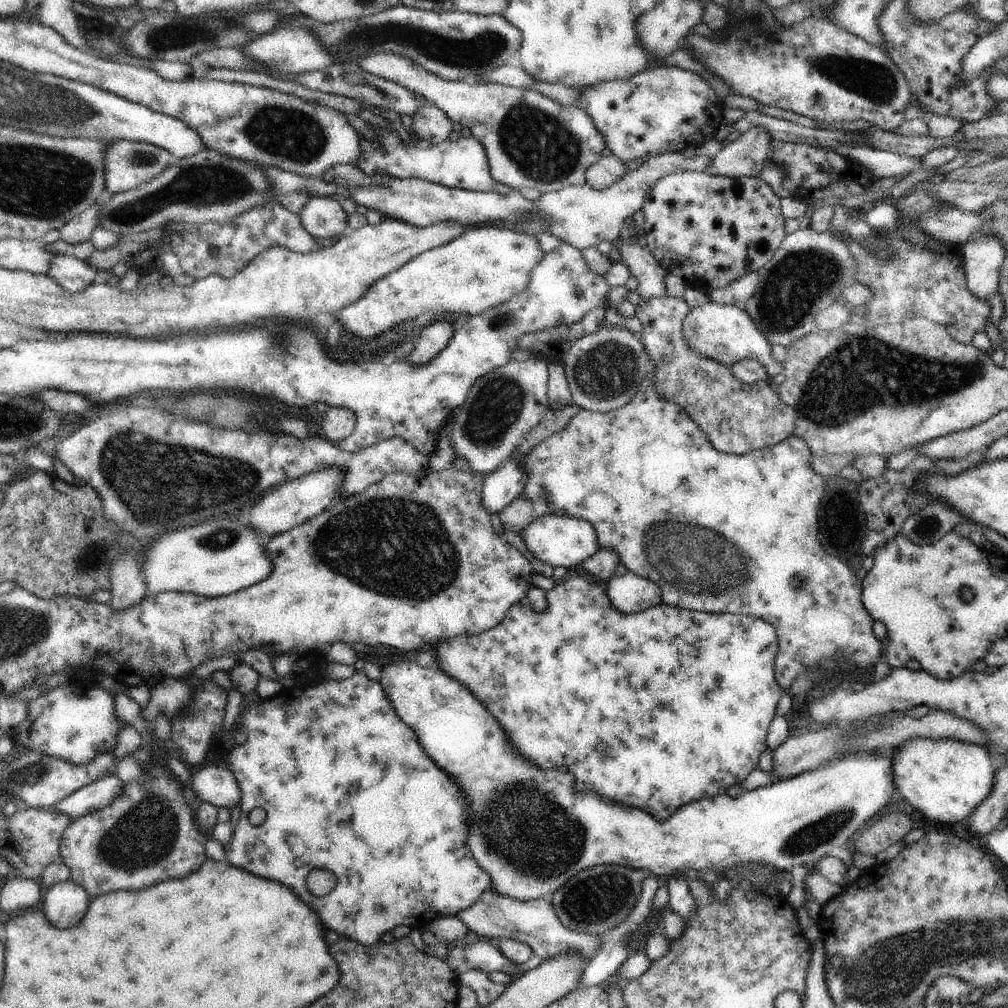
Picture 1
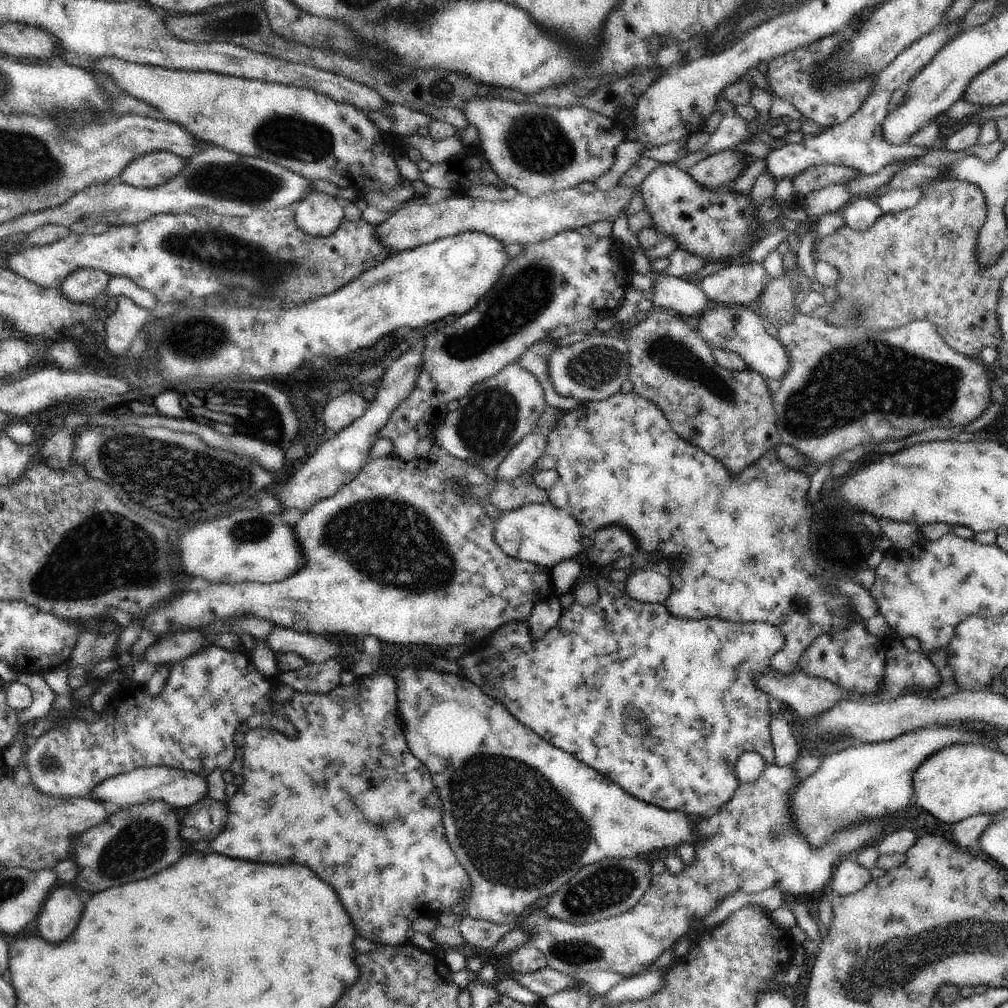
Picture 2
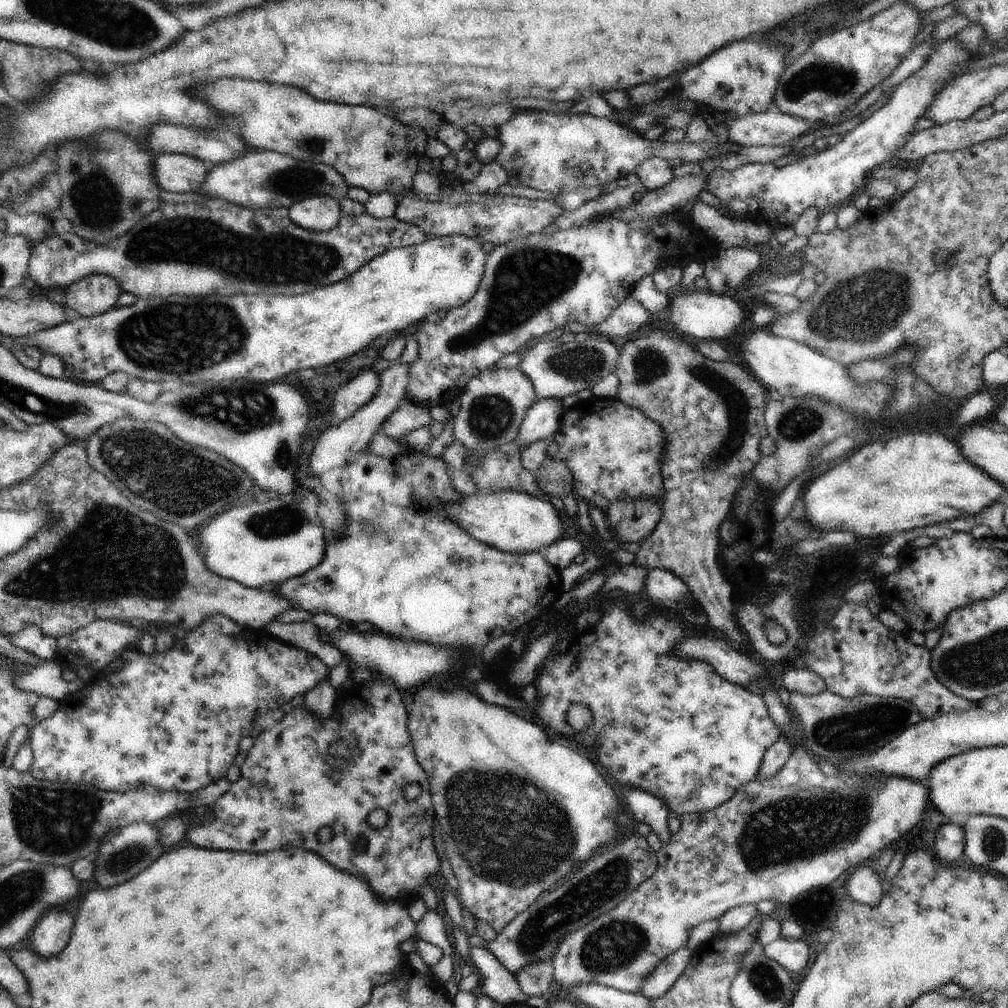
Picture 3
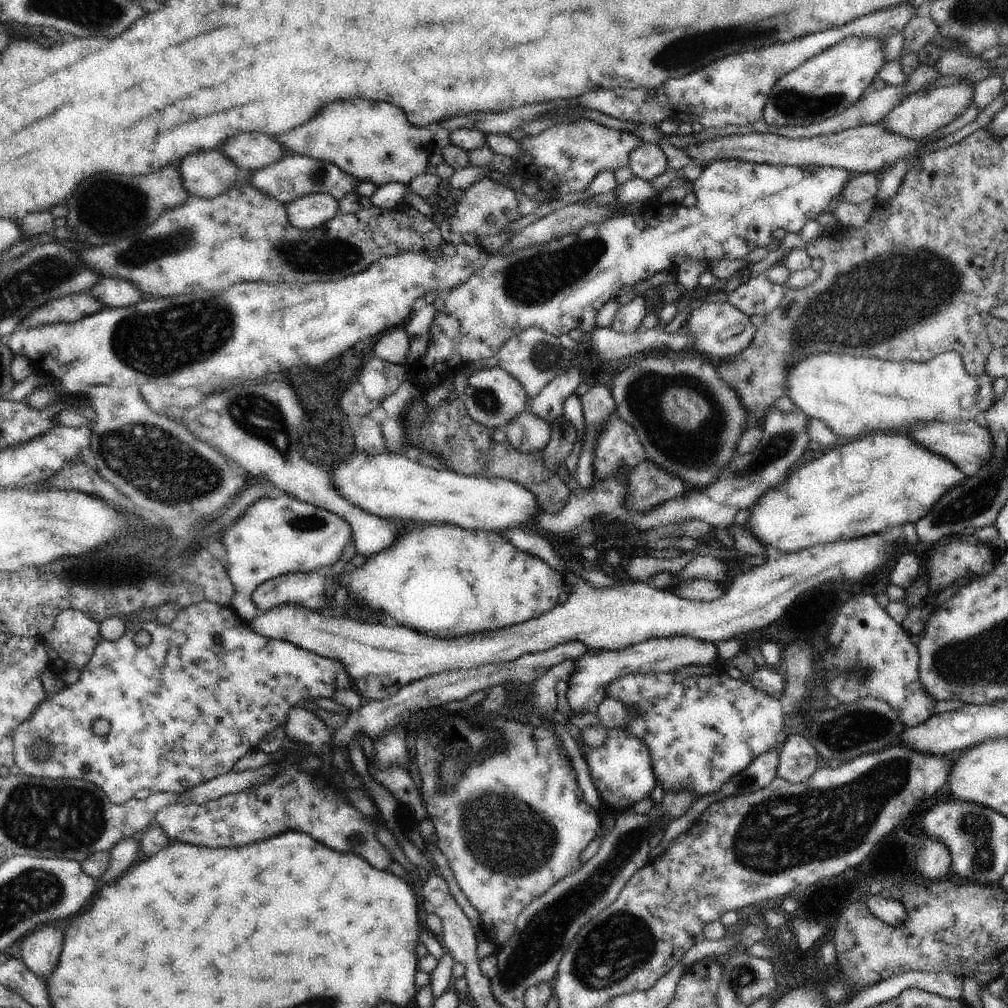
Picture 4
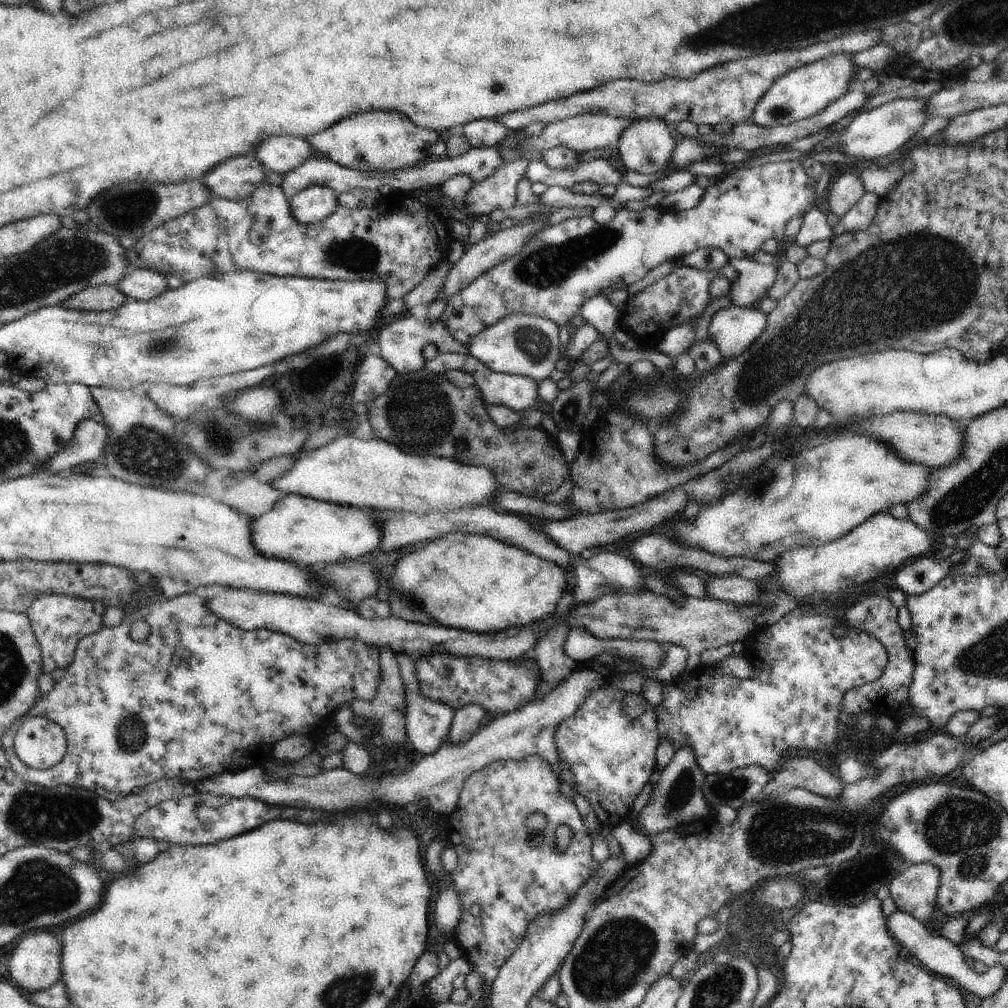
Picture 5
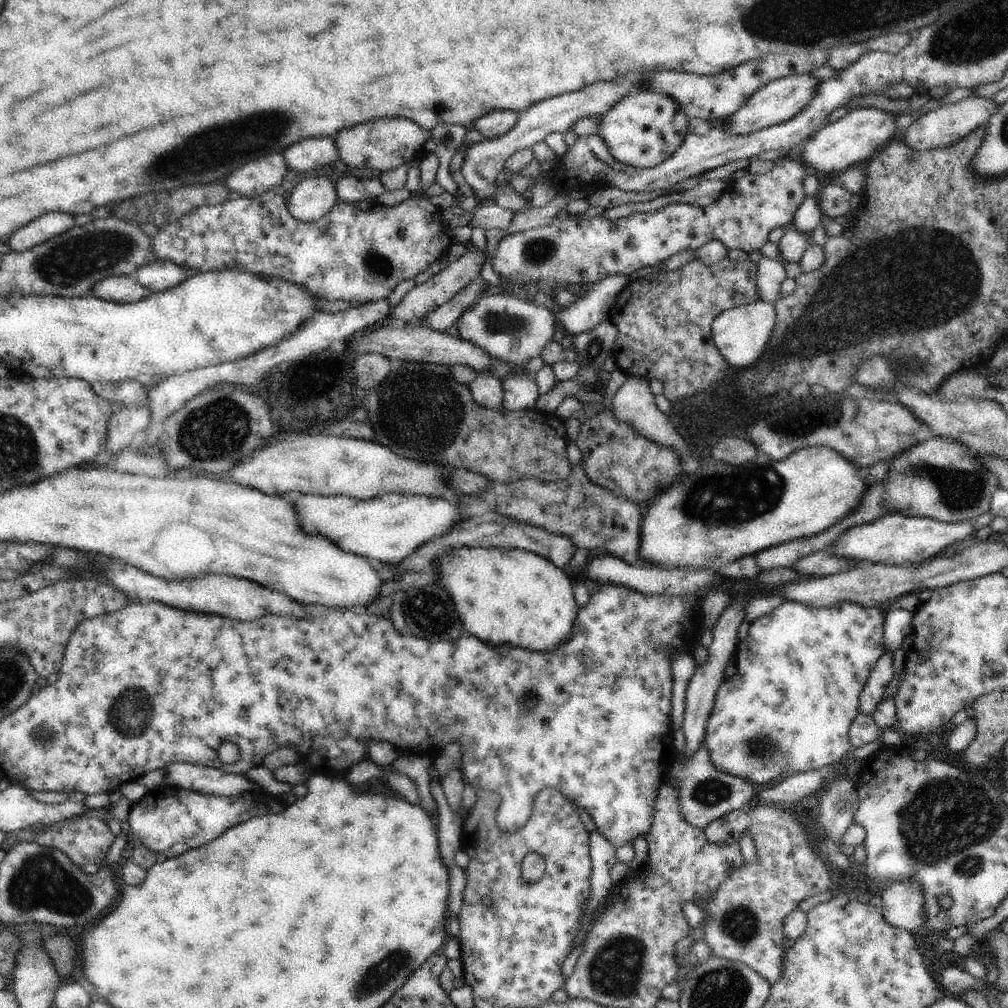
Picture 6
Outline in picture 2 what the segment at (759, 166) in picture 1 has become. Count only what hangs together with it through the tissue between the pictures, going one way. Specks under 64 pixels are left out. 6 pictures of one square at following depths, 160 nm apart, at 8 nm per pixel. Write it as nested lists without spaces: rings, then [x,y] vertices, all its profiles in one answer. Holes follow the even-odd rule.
[[[735,146],[703,158],[688,172],[695,181],[712,190],[729,185],[747,169],[747,154],[734,148]]]

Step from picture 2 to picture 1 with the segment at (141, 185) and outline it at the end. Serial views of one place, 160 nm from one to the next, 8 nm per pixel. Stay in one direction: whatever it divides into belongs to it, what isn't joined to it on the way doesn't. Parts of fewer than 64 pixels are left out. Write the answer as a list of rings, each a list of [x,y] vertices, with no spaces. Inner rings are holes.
[[[115,141],[107,146],[104,153],[105,185],[104,188],[115,195],[136,189],[162,174],[169,166],[170,153],[150,143],[138,141]]]

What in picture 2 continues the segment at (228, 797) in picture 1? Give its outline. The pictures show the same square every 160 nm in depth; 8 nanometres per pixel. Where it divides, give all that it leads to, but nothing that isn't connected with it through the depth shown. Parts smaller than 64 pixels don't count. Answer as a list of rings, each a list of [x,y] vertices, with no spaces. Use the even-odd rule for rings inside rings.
[[[156,765],[140,767],[106,779],[90,791],[89,798],[114,810],[141,805],[149,801],[163,800],[184,811],[200,799],[208,797],[208,789],[207,778],[201,774]]]

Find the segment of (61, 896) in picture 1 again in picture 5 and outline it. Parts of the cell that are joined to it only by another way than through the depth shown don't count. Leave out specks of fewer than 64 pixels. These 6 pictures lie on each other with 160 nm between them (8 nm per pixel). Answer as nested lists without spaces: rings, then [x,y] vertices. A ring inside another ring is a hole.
[[[38,930],[20,938],[10,958],[10,976],[22,991],[33,993],[61,980],[61,950],[49,930]]]

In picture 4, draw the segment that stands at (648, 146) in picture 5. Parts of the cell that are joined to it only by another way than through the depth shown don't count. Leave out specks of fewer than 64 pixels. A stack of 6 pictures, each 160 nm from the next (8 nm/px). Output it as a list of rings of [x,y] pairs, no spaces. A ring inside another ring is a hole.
[[[657,143],[641,144],[629,157],[628,169],[631,169],[634,177],[644,179],[649,183],[663,174],[667,167],[666,154]]]

